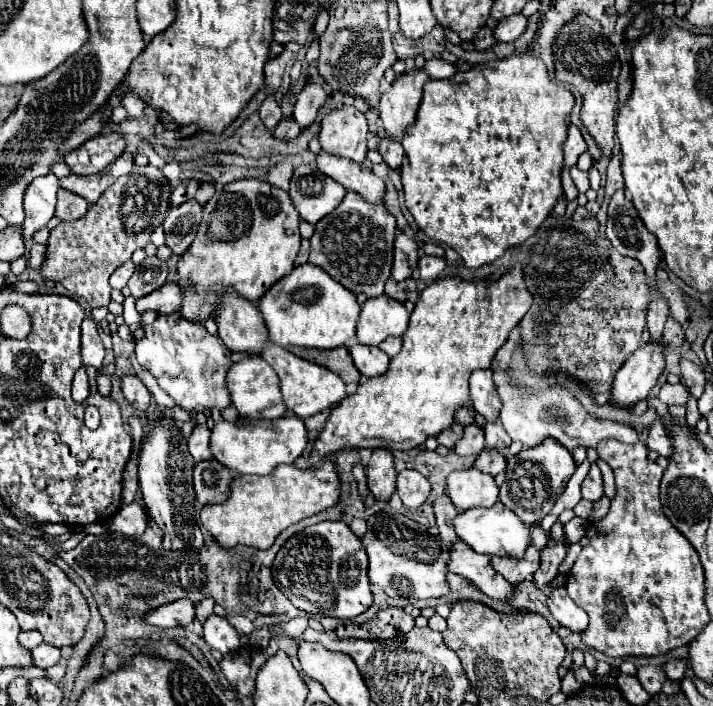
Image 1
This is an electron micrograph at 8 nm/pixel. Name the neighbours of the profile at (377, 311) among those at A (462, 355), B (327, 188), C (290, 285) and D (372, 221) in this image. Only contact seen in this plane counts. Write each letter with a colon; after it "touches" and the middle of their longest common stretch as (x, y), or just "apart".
A: touches (407, 325)
B: apart
C: touches (356, 324)
D: touches (376, 296)

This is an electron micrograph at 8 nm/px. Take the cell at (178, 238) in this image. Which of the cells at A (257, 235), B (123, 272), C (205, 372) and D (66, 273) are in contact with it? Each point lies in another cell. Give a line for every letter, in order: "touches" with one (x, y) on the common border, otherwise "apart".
A: touches (197, 231)
B: apart
C: apart
D: touches (165, 216)

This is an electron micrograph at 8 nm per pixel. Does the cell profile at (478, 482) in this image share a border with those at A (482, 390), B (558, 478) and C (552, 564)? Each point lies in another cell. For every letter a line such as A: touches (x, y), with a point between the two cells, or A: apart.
A: apart
B: touches (498, 493)
C: apart

